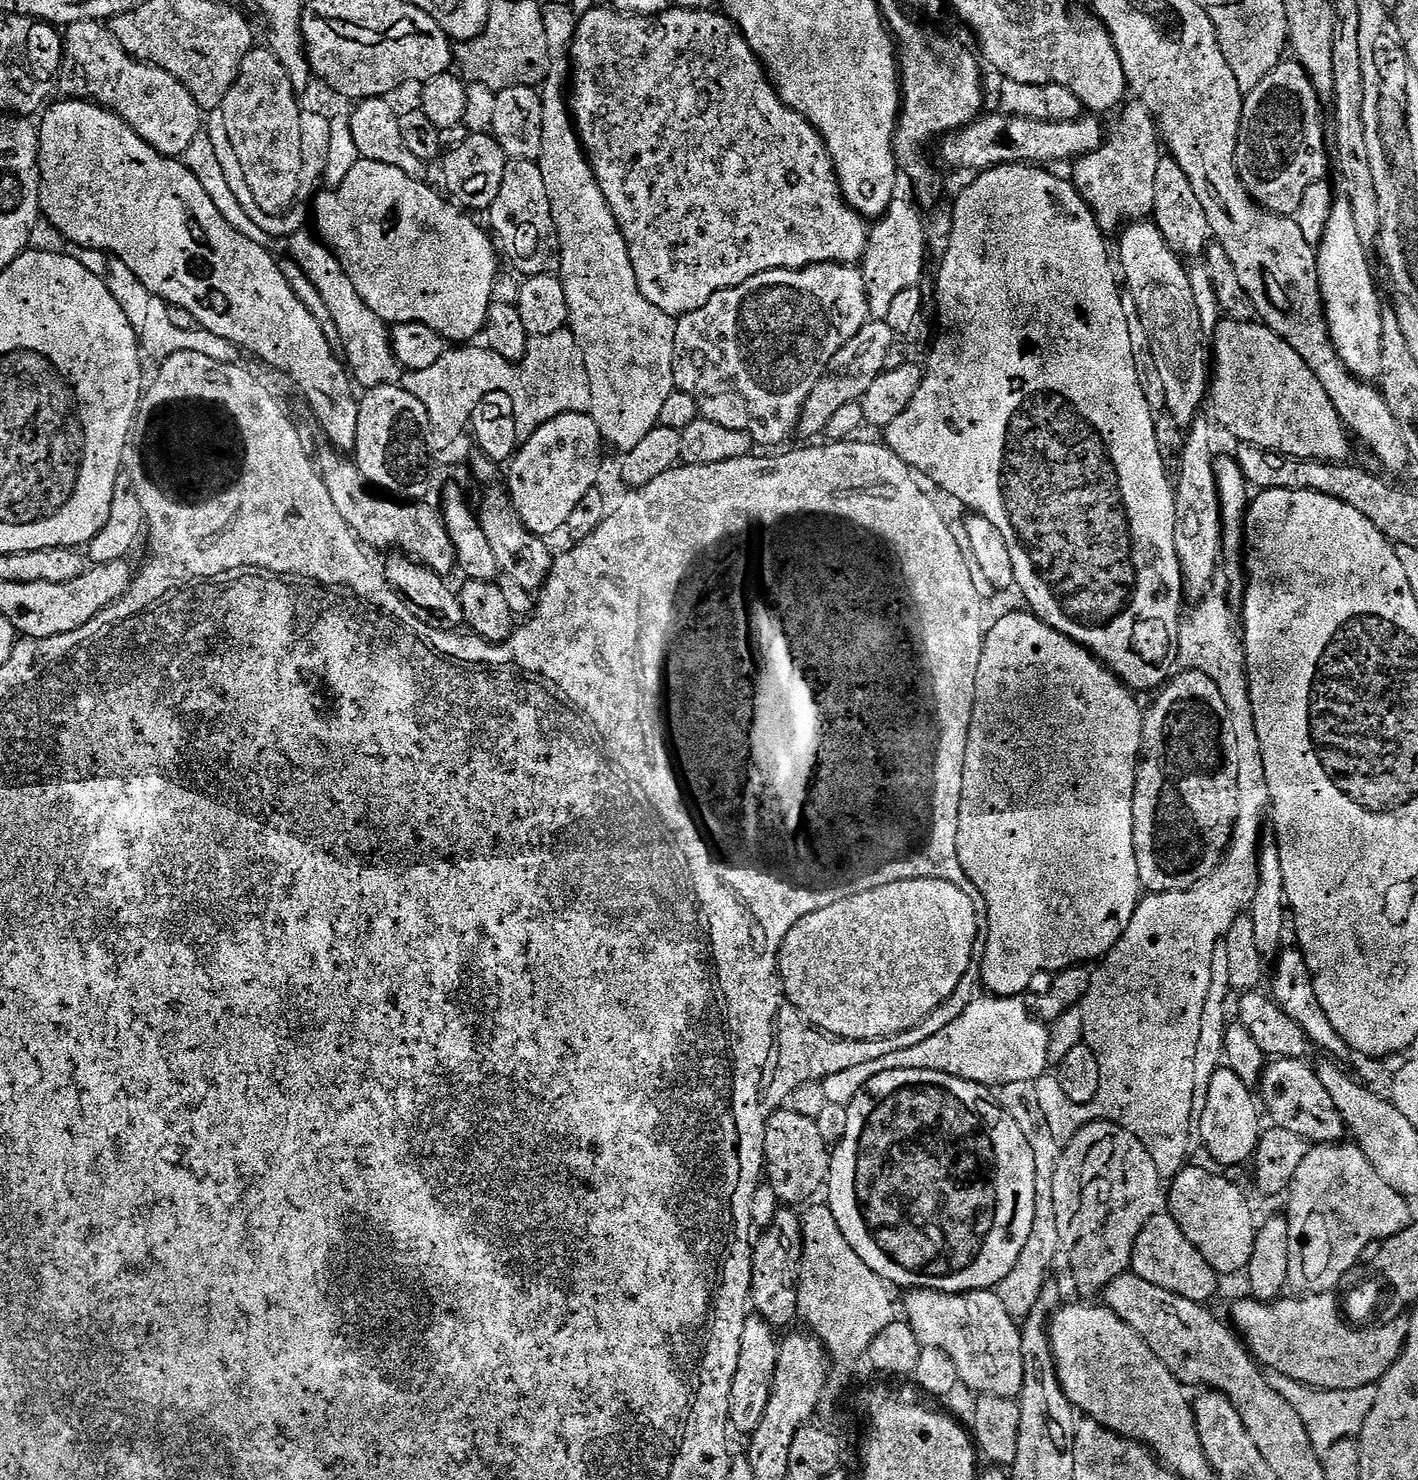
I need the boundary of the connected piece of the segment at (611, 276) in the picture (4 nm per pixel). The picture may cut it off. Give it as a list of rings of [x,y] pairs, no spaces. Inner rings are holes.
[[[548,100],[548,112],[539,109],[538,132],[540,136],[548,132],[548,144],[556,148],[556,160],[560,160],[560,172],[564,172],[564,184],[568,184],[568,216],[564,224],[555,226],[559,241],[558,276],[564,283],[565,302],[568,308],[567,323],[575,334],[584,355],[584,369],[590,382],[592,407],[590,415],[596,419],[596,426],[601,437],[609,445],[621,448],[621,453],[634,450],[638,442],[657,427],[657,420],[662,413],[662,406],[674,391],[672,383],[672,355],[676,326],[673,317],[667,316],[658,306],[646,302],[640,293],[636,275],[632,269],[632,259],[628,256],[628,243],[625,242],[616,220],[604,197],[596,173],[586,159],[581,137],[574,127],[566,100]]]

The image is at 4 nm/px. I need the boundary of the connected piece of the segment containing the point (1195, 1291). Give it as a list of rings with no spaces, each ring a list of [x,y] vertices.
[[[1153,1215],[1144,1225],[1132,1247],[1131,1275],[1150,1282],[1170,1294],[1178,1294],[1195,1304],[1204,1304],[1216,1292],[1221,1277],[1204,1256],[1182,1235],[1171,1215]]]

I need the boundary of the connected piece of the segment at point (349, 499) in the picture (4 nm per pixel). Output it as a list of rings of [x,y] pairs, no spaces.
[[[346,458],[340,459],[344,460],[330,460],[325,464],[322,479],[338,514],[357,539],[366,546],[396,551],[439,575],[450,575],[457,563],[456,551],[437,509],[420,504],[424,502],[407,504],[380,496],[374,498],[355,463]]]

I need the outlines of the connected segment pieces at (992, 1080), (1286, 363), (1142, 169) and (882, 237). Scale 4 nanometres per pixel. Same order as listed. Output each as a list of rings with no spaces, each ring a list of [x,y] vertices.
[[[991,994],[973,999],[966,1010],[946,1030],[938,1030],[926,1042],[910,1046],[910,1050],[898,1050],[878,1058],[874,1062],[865,1062],[863,1066],[854,1066],[851,1070],[842,1070],[842,1074],[830,1074],[819,1085],[824,1104],[847,1105],[856,1097],[858,1090],[878,1074],[888,1070],[932,1070],[942,1075],[956,1076],[962,1082],[972,1084],[994,1084],[1035,1082],[1045,1075],[1049,1062],[1046,1056],[1048,1028],[1030,1011],[1029,1005],[1020,998],[1001,998]]]
[[[1221,319],[1214,329],[1216,335],[1216,376],[1212,380],[1210,404],[1216,411],[1215,423],[1225,428],[1232,436],[1237,436],[1240,444],[1253,444],[1266,452],[1281,452],[1303,460],[1344,462],[1348,457],[1349,433],[1340,416],[1334,410],[1322,382],[1310,370],[1298,350],[1290,346],[1275,330],[1263,323],[1243,324],[1240,320]]]
[[[1149,126],[1132,128],[1117,136],[1109,135],[1098,150],[1081,156],[1071,165],[1070,179],[1076,185],[1076,193],[1092,211],[1101,233],[1115,233],[1129,222],[1143,221],[1152,216],[1154,182],[1161,158],[1162,144],[1157,129]]]
[[[893,199],[883,216],[875,221],[876,226],[868,233],[868,248],[864,251],[862,271],[868,314],[872,320],[885,321],[894,298],[903,291],[915,289],[924,270],[924,251],[928,248],[928,236],[920,212],[908,200]]]

